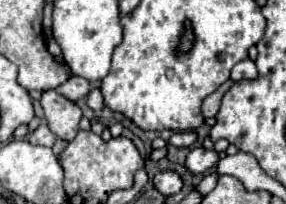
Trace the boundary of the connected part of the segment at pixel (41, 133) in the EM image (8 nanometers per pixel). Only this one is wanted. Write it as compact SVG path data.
M42 123L36 131L32 131L32 133L28 135L28 141L30 141L32 145L46 145L46 147L52 147L54 141L56 141L56 135L48 129L46 123Z

